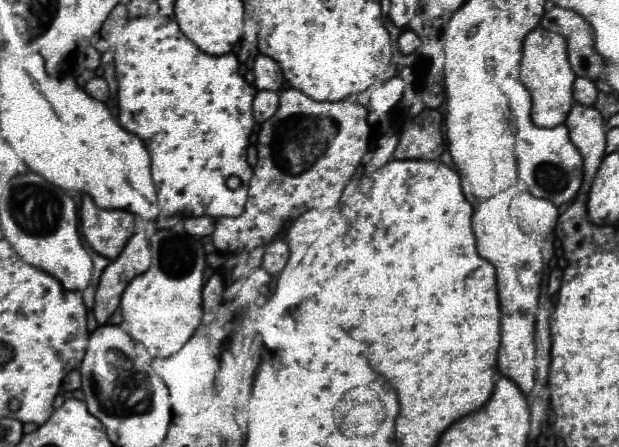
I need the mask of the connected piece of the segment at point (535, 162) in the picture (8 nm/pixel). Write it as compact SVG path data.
M506 78L502 90L508 98L510 110L516 118L516 148L514 156L518 160L518 178L528 192L536 198L552 200L556 206L574 200L584 180L584 164L578 148L570 142L568 128L564 124L554 128L540 128L530 120L530 92L516 78Z

